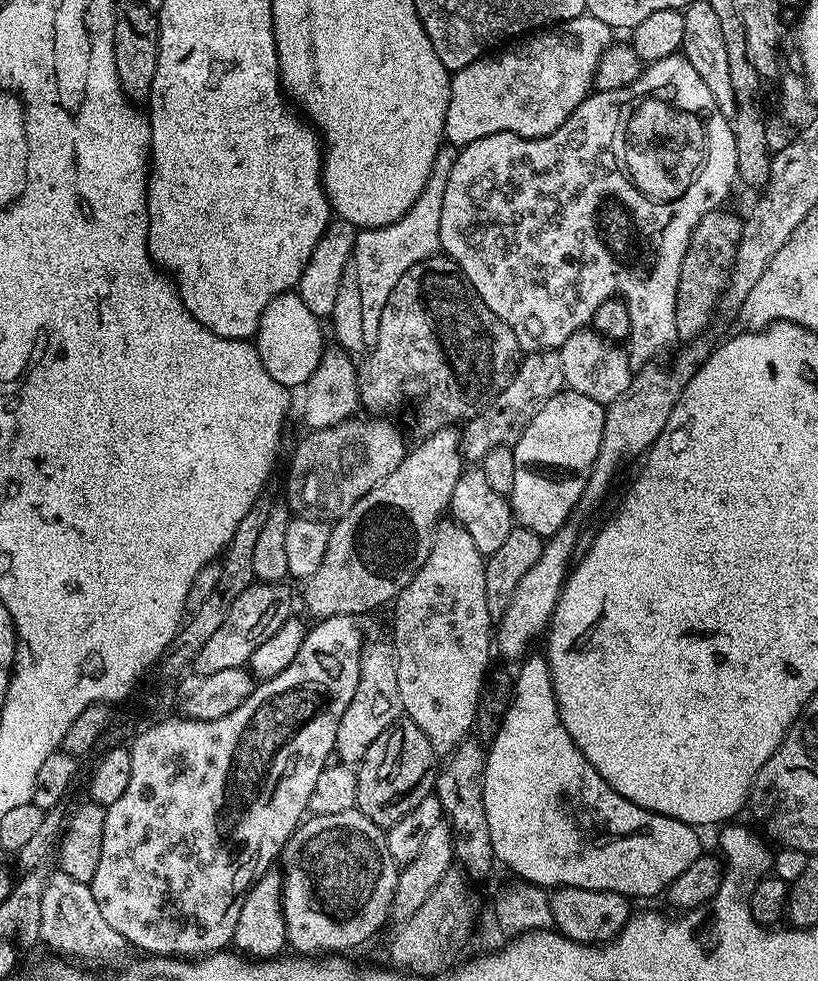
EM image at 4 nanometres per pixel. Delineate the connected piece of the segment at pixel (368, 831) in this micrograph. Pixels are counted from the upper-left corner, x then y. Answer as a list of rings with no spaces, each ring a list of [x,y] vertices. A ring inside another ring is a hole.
[[[353,810],[305,819],[285,842],[282,853],[282,910],[288,944],[300,951],[297,953],[347,953],[347,948],[356,948],[359,944],[366,943],[385,921],[389,921],[400,868],[396,860],[390,858],[390,850],[386,846],[387,837],[385,829],[370,822],[366,814]]]

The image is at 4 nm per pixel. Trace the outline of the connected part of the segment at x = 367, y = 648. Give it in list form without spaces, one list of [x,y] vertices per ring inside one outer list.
[[[369,639],[360,651],[358,690],[354,690],[354,698],[350,698],[350,706],[346,706],[342,722],[338,722],[335,759],[341,764],[359,765],[366,750],[370,750],[370,742],[374,742],[374,738],[378,738],[384,730],[401,719],[401,716],[396,652],[387,639]]]

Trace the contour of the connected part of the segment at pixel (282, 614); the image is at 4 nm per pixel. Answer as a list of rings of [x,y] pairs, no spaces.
[[[254,582],[230,606],[230,614],[226,614],[226,622],[214,630],[214,635],[206,641],[206,646],[198,650],[193,658],[190,668],[195,675],[205,676],[215,674],[221,670],[234,670],[247,665],[250,654],[262,646],[293,615],[292,592],[287,583],[261,584]]]

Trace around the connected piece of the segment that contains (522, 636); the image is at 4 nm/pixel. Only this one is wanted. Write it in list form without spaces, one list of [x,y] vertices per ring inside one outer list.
[[[576,522],[563,524],[553,536],[544,540],[544,549],[538,562],[534,562],[534,566],[526,570],[522,582],[518,582],[518,590],[514,590],[514,598],[510,598],[510,606],[506,606],[506,614],[502,614],[495,625],[494,648],[497,653],[501,652],[508,660],[523,661],[529,655],[528,647],[535,642],[536,636],[545,635],[552,622],[552,612],[556,608],[560,592],[564,589],[564,582],[574,560],[572,554],[579,540],[580,528]]]

